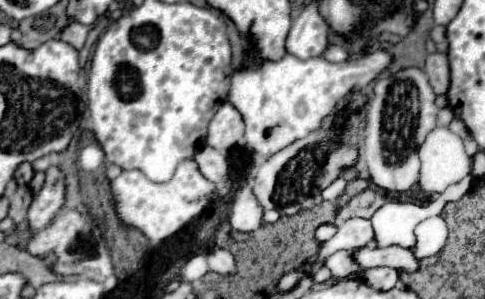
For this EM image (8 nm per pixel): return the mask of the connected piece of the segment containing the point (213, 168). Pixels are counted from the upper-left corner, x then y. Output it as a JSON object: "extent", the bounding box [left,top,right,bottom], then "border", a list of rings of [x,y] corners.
{"extent":[195,145,231,195],"border":[[[203,145],[203,149],[195,153],[195,161],[199,163],[201,173],[209,181],[213,181],[223,191],[223,195],[231,191],[231,165],[227,155],[217,149],[211,149],[209,145]]]}

